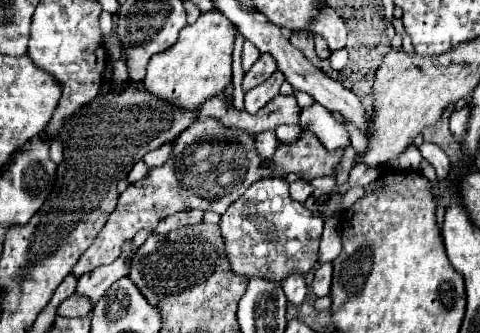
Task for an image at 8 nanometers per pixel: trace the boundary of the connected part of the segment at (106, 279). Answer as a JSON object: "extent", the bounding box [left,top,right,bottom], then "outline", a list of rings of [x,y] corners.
{"extent":[76,242,132,304],"outline":[[[126,242],[124,248],[122,248],[122,256],[112,262],[112,264],[106,264],[106,266],[98,266],[96,270],[92,270],[90,274],[84,274],[80,280],[78,280],[78,286],[76,286],[76,294],[80,296],[86,296],[92,304],[98,302],[98,298],[102,298],[106,294],[106,290],[122,276],[128,276],[128,266],[126,266],[126,256],[130,252],[130,246],[132,242]]]}

